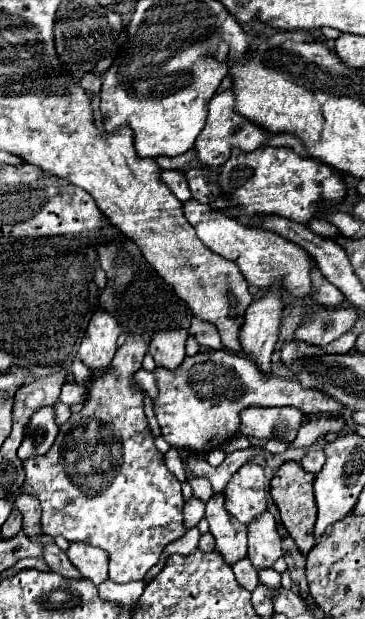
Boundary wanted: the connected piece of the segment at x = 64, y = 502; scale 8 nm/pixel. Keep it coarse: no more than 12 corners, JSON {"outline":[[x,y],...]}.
{"outline":[[126,334],[82,412],[24,462],[48,536],[142,580],[184,536],[182,492]]}

